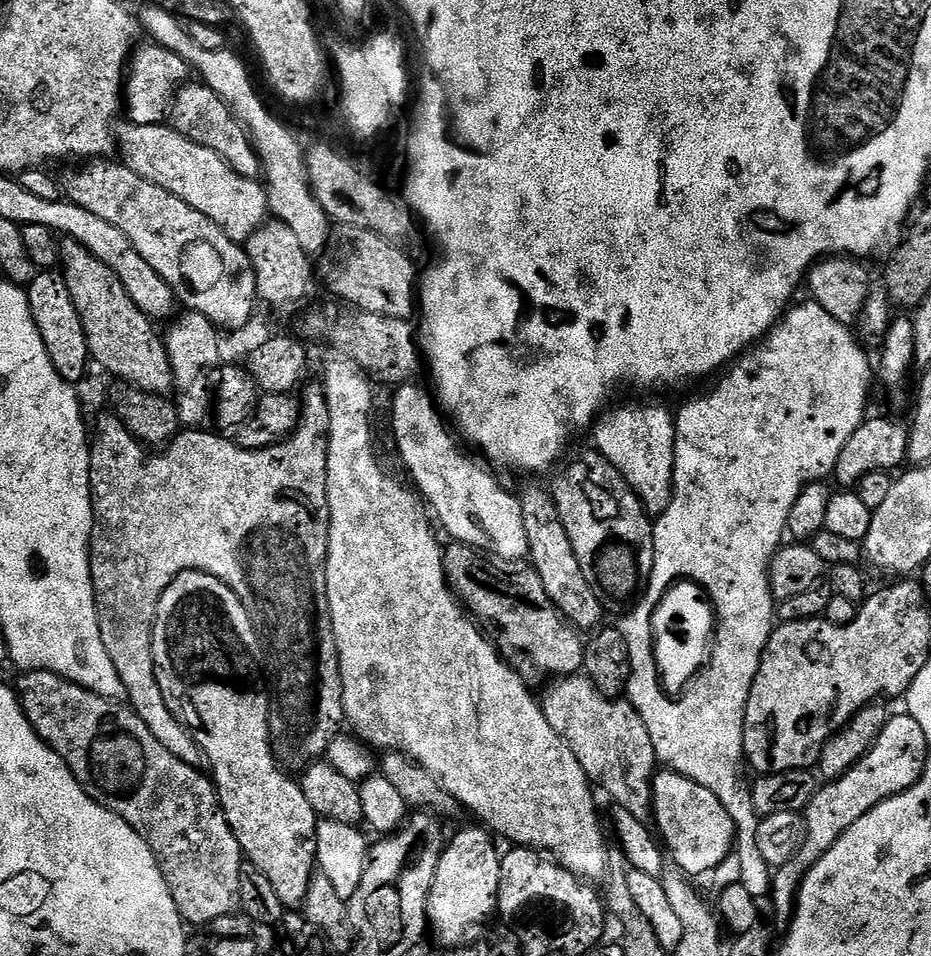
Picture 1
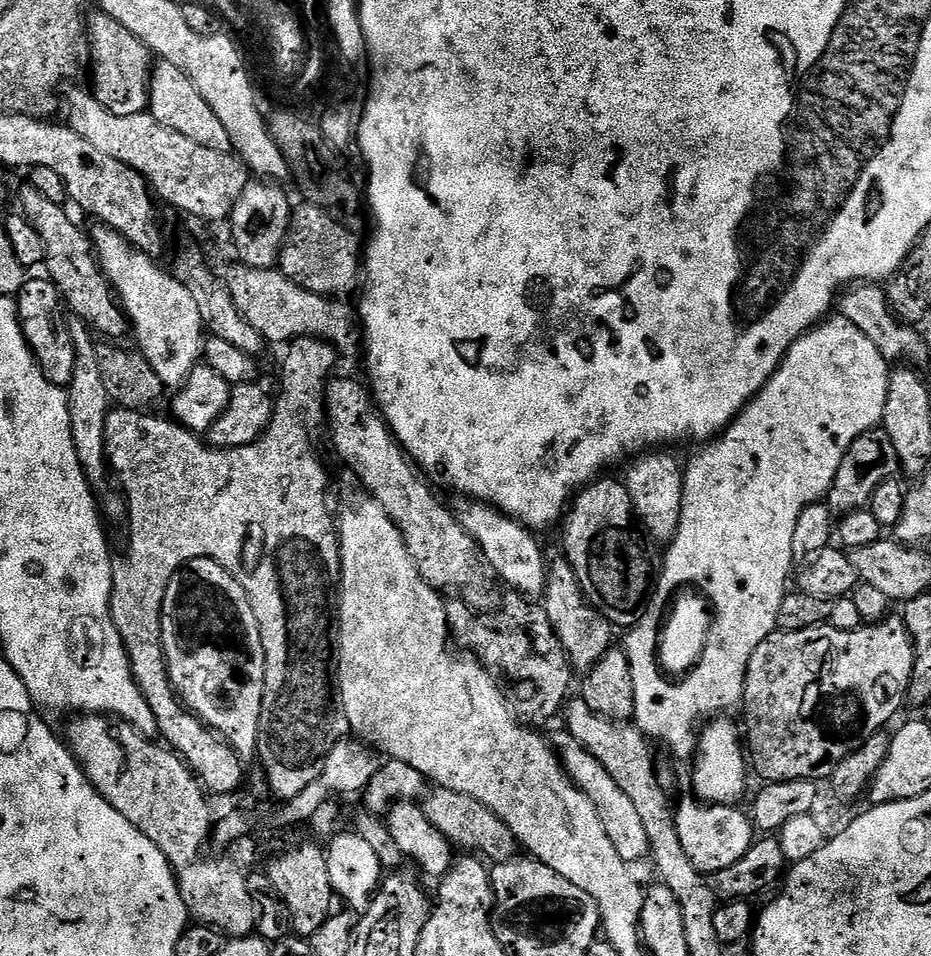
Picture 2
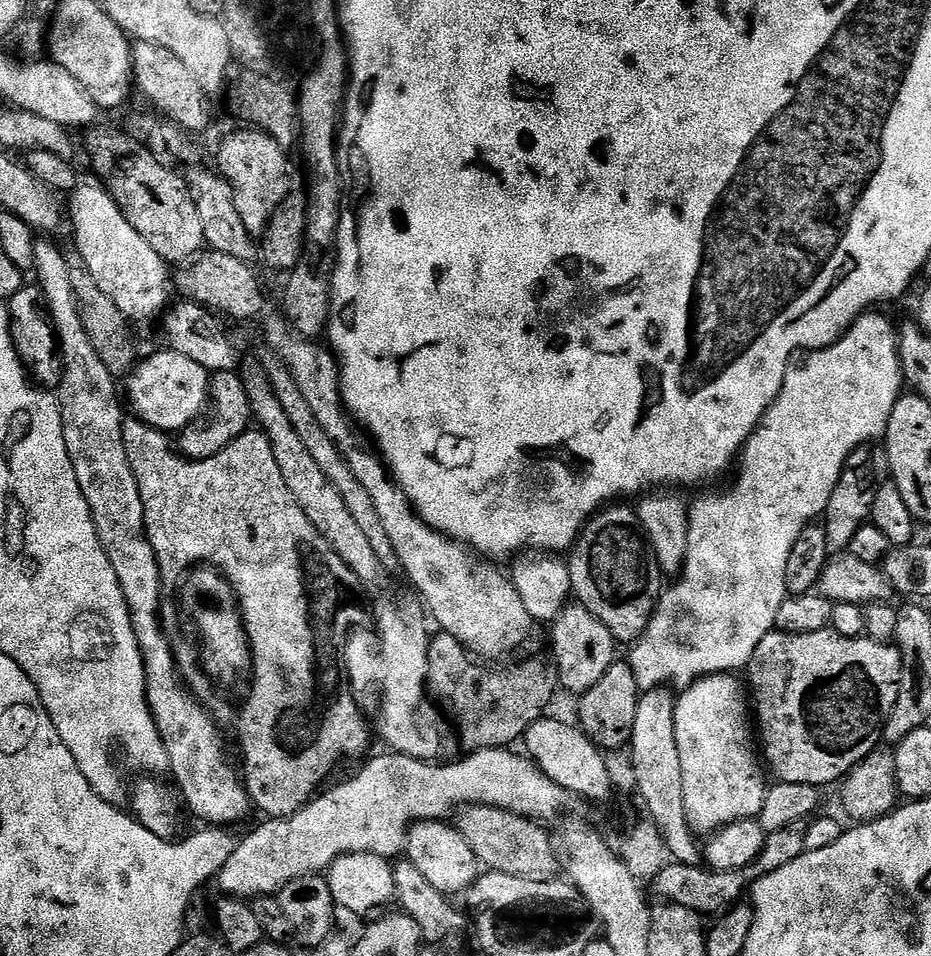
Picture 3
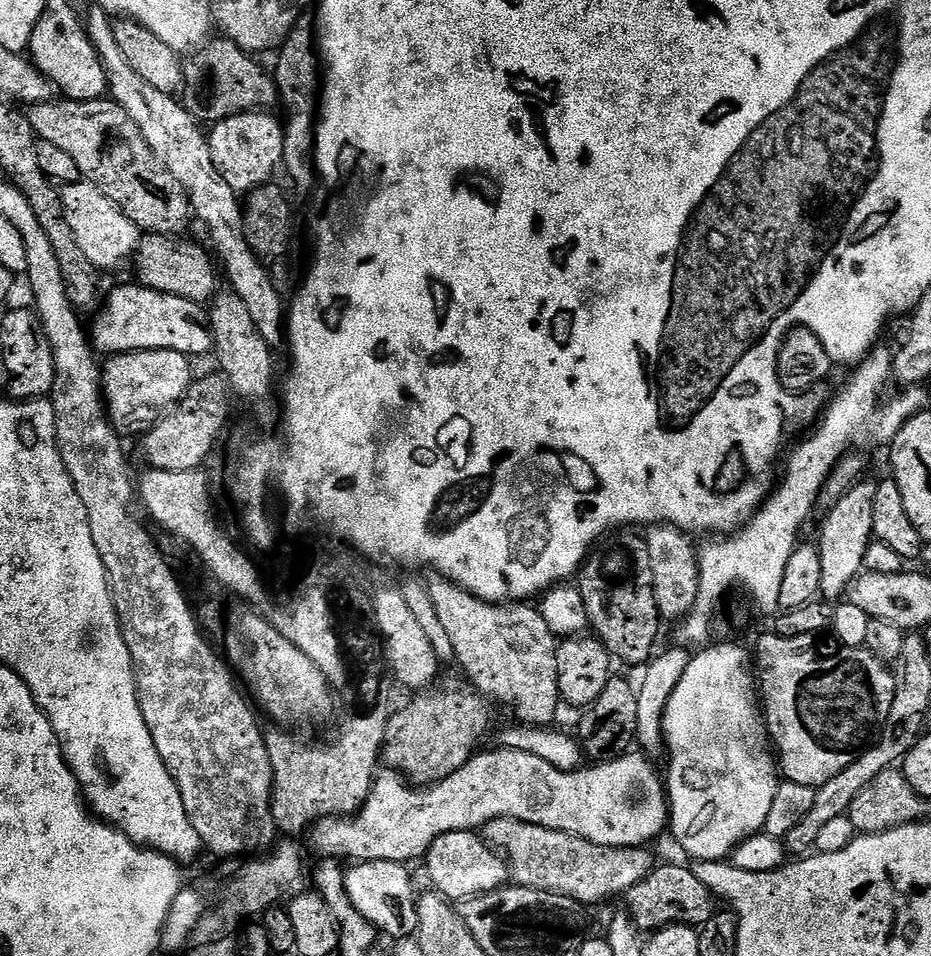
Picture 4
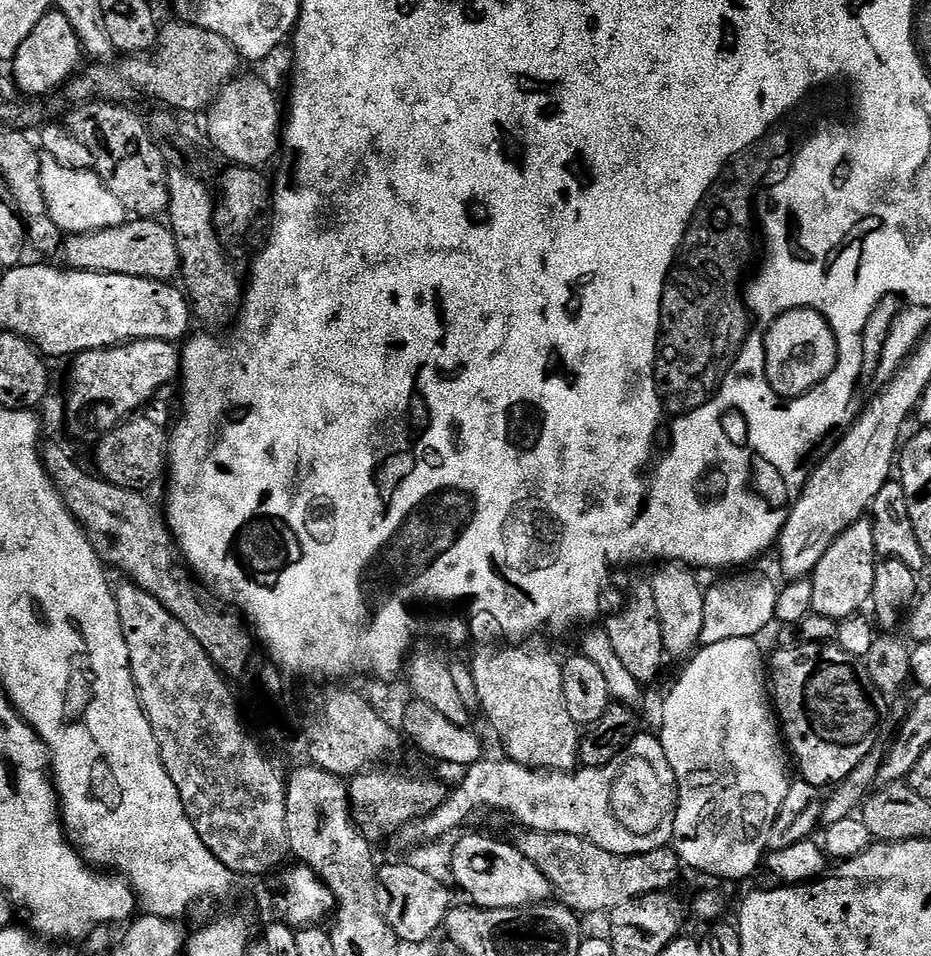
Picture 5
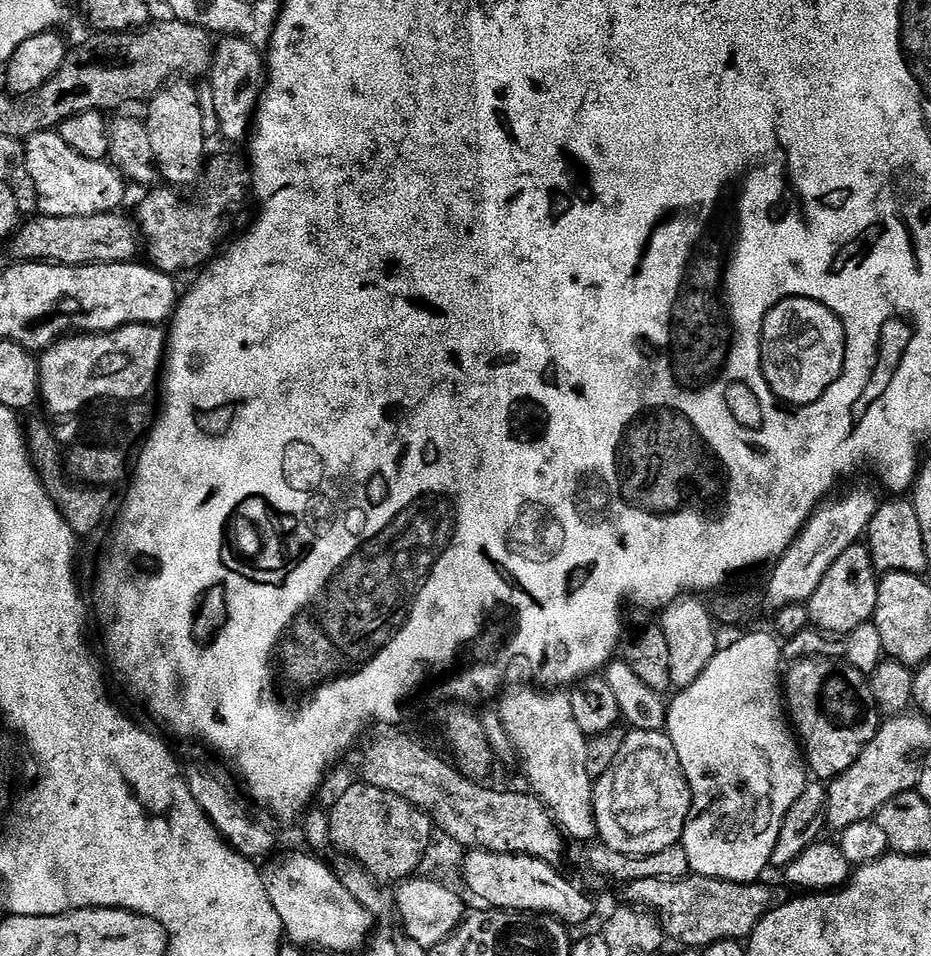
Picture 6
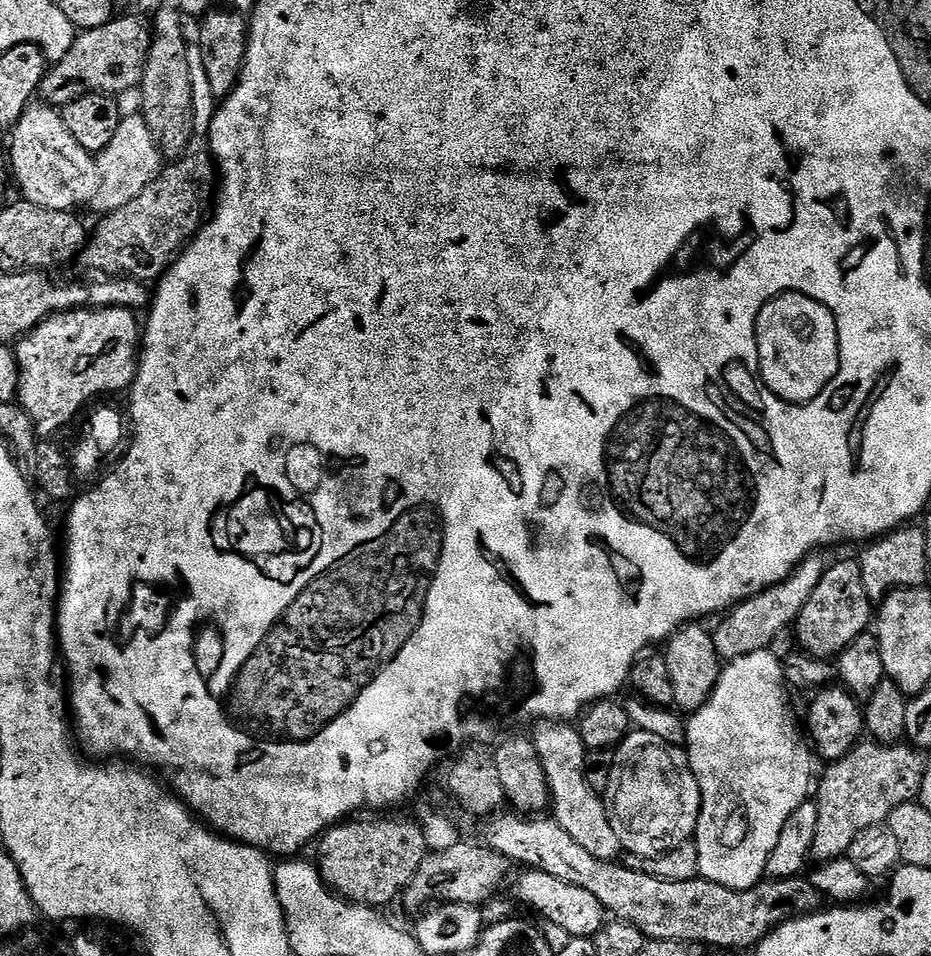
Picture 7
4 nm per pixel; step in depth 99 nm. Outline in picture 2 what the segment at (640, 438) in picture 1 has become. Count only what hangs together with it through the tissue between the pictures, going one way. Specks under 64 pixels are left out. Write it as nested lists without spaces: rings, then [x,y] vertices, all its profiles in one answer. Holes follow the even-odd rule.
[[[652,450],[647,454],[637,455],[627,465],[629,468],[626,487],[630,494],[632,511],[636,513],[641,529],[653,541],[656,539],[660,546],[667,546],[672,541],[678,528],[678,518],[682,516],[684,469],[681,461],[676,461],[668,452],[671,451]]]

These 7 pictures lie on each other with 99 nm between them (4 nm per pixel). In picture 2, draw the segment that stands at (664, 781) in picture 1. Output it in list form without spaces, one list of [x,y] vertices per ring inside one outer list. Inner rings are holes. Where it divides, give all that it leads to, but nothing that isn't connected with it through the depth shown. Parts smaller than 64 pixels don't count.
[[[691,799],[674,808],[678,842],[686,852],[686,858],[690,858],[692,865],[702,874],[734,866],[734,862],[738,862],[738,858],[742,858],[754,843],[754,825],[749,813],[739,812],[739,807],[731,804],[707,805],[699,799]]]

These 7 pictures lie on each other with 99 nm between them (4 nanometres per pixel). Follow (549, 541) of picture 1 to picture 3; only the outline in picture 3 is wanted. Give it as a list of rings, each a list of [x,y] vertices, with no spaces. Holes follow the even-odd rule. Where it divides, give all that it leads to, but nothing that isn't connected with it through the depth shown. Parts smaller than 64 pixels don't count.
[[[578,602],[569,603],[567,608],[560,612],[559,618],[552,621],[550,625],[552,631],[552,656],[556,669],[556,678],[561,689],[573,692],[576,698],[584,696],[586,690],[590,690],[598,683],[606,670],[617,663],[616,648],[618,641]]]

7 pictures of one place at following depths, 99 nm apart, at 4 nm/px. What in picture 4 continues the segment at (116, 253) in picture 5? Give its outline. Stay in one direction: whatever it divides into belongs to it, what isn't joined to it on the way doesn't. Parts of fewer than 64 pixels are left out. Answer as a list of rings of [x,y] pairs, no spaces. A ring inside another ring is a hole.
[[[151,234],[145,235],[140,241],[140,247],[136,249],[136,255],[134,257],[134,265],[136,264],[136,277],[139,280],[139,283],[145,288],[150,290],[158,290],[159,292],[165,292],[166,294],[174,294],[178,298],[186,298],[187,300],[195,300],[197,302],[208,302],[211,301],[212,297],[216,295],[218,291],[218,285],[216,285],[216,272],[218,276],[218,264],[215,259],[210,255],[209,249],[203,248],[200,244],[195,244],[192,240],[184,240],[188,238],[181,238],[180,236],[154,236]]]

